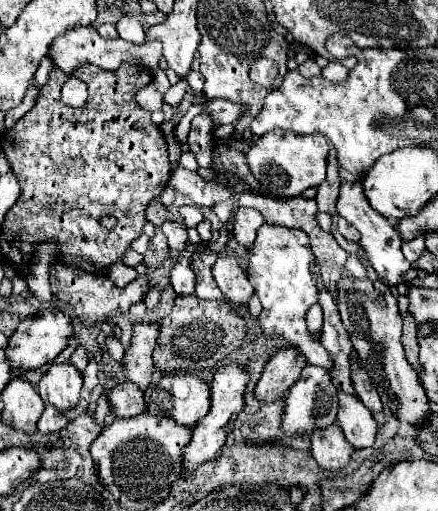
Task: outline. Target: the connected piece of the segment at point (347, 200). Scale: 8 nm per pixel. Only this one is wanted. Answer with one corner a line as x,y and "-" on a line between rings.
342,181
340,197
338,197
338,215
344,217
348,223
352,223
360,231
360,235
362,235
360,245
366,249
372,267
380,275
380,281
386,285
388,283
398,285
400,281
404,281
402,273
408,269
408,261
400,251
402,237
398,237
398,231
390,225
390,221
386,217
382,217
380,213
374,213
374,209
370,209
370,203
366,201
366,195
364,195
364,189
360,183

